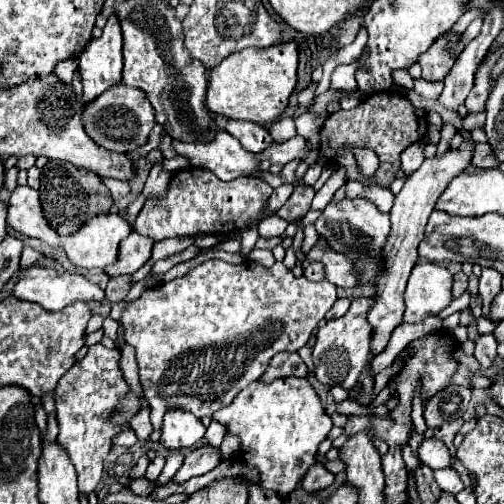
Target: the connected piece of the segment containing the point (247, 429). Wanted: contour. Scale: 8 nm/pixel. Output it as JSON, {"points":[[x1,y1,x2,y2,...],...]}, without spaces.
{"points":[[283,377,273,383,263,383,257,379,247,385,231,405,219,409,213,421,227,427,227,431,239,437,243,465,257,469,259,487,275,491,279,497,289,499,289,495,299,487,307,469,317,461,317,447,327,439,333,421,325,413,321,399,307,379]]}

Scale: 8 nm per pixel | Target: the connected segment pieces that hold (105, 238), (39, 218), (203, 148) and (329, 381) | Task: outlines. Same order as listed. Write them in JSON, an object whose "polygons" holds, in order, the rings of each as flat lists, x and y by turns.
{"polygons":[[[97,215,75,235,67,237,63,247,71,263,91,269,105,269,119,257,119,243,131,233,121,215]],[[19,185,13,189,11,199,9,199,9,213,7,213,7,223,29,237,37,237,51,247,59,247,59,235,49,229,45,223,45,217,41,213,41,203,39,203,39,191,31,189,29,185]],[[219,127,215,129,215,137,211,141,183,143,173,139,173,149,177,155,187,157,191,167,207,169,221,181,247,177,259,169,259,163,253,159,253,155,243,151,241,143]],[[357,297,349,307,349,311,335,319,327,321,325,327,317,331,317,341,313,347,313,363,315,377,325,385,341,385,343,389,351,389,363,367,367,367,367,359,371,353,371,323,367,323,367,311,375,305,375,297]]]}

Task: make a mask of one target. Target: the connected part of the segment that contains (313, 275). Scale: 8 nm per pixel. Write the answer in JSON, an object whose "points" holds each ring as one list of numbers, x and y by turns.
{"points":[[309,263,305,267,305,273,303,273,309,281,323,281,323,265,321,263]]}

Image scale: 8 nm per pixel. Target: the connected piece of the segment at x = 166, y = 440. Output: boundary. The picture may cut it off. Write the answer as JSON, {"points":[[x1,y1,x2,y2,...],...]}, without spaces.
{"points":[[173,409,165,413,161,431,163,431,161,437,163,447,175,451,175,449,189,449,195,443,199,443,205,435,205,425,191,413]]}

